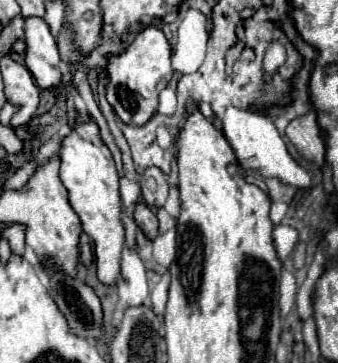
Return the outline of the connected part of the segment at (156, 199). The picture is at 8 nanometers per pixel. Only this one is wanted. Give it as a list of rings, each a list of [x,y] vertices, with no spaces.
[[[147,168],[141,174],[141,192],[147,206],[163,206],[169,196],[169,184],[159,168]]]

